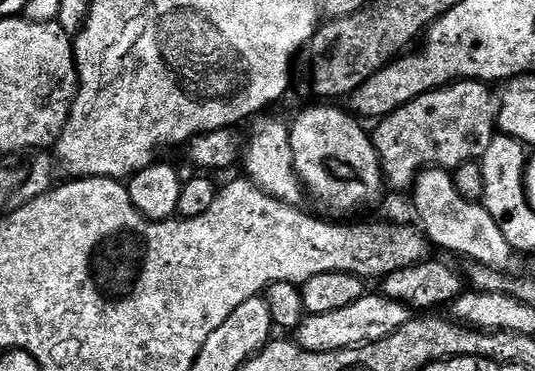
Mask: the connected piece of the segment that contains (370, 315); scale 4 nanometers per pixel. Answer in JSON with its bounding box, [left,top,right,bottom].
[293,294,404,352]

